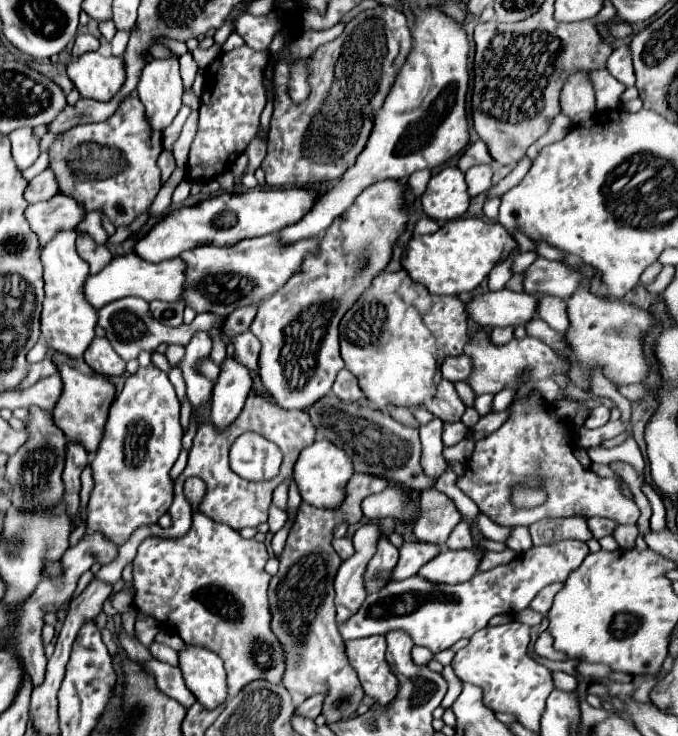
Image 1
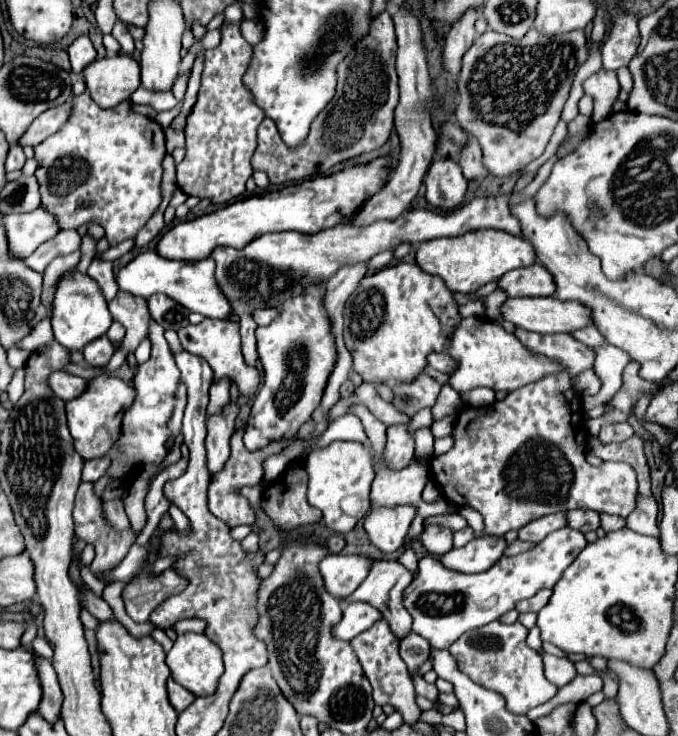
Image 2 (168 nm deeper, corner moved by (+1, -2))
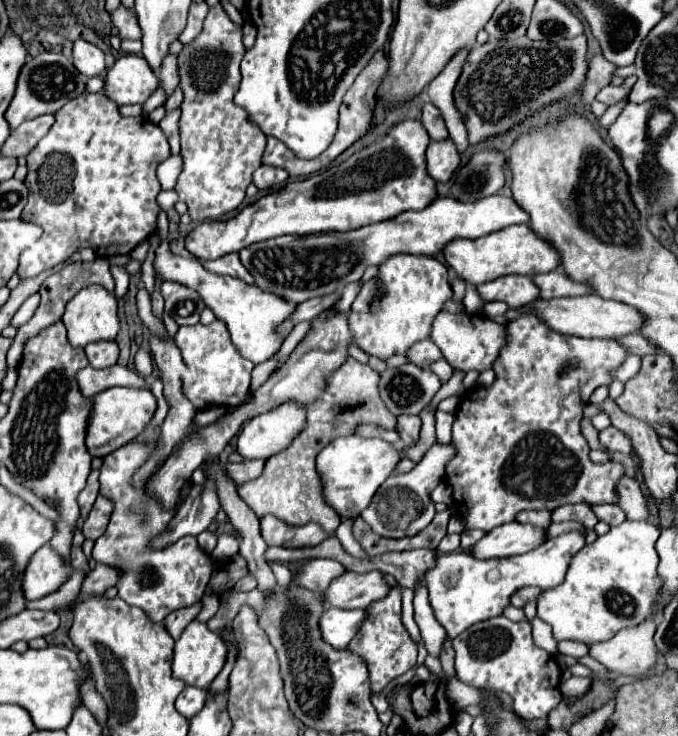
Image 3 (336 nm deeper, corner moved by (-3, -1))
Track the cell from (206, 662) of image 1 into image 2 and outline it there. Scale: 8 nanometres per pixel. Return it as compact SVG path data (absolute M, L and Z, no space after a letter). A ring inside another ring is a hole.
M184 633L184 635L178 635L178 639L174 641L174 647L166 655L166 665L170 667L174 681L178 681L182 687L186 687L196 697L214 695L214 691L218 689L218 679L224 673L222 651L204 633Z

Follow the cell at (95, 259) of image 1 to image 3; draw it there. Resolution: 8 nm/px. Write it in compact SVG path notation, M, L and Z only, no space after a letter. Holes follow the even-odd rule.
M112 266L112 268L110 268L110 272L112 272L114 280L116 280L116 296L118 296L118 298L122 298L122 296L128 292L130 274L128 274L128 270L126 270L126 268L122 268L122 266Z

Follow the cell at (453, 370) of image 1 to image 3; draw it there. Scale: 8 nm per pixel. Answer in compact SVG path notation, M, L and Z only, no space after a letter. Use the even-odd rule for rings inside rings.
M422 340L416 342L414 346L410 346L410 352L406 352L408 362L416 364L416 366L428 366L434 360L442 358L442 352L438 350L438 346L432 340Z

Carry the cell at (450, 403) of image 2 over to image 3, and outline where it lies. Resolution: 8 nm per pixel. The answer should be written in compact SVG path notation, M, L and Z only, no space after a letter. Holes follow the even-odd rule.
M440 358L438 362L432 362L432 364L430 364L430 368L438 374L440 382L446 382L446 380L452 376L452 366L450 366L448 362L444 362L444 358Z

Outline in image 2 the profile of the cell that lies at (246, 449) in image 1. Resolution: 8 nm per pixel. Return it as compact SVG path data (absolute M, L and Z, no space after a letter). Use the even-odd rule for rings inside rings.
M310 287L296 299L278 305L278 317L268 327L256 329L258 355L264 367L264 383L256 393L252 415L244 433L244 447L256 451L272 439L292 437L322 399L326 379L334 369L334 335L330 335L330 319L322 307L324 287Z

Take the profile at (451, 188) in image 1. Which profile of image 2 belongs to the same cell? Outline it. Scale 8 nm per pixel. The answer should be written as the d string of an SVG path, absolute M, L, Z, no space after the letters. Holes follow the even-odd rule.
M438 159L430 165L426 177L426 201L440 211L454 211L464 203L468 181L452 159Z

